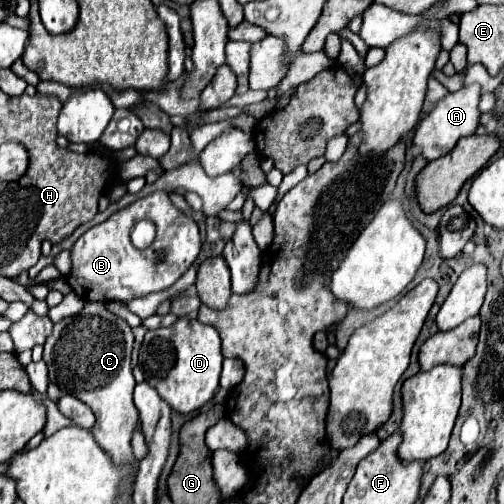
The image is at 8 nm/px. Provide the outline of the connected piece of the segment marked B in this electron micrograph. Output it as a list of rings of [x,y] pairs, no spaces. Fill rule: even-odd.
[[[152,191],[146,197],[136,199],[128,207],[112,213],[104,223],[90,227],[70,249],[72,269],[68,273],[68,285],[82,301],[130,301],[146,297],[156,291],[164,291],[174,285],[194,263],[202,247],[198,223],[172,205],[166,191]],[[148,219],[156,225],[156,239],[148,249],[136,249],[130,241],[132,227]]]

